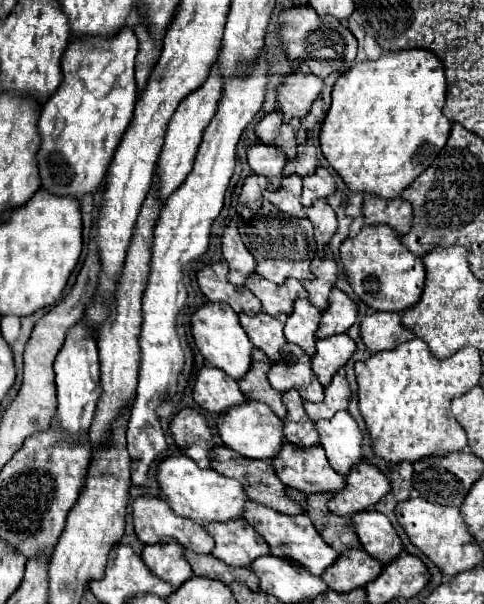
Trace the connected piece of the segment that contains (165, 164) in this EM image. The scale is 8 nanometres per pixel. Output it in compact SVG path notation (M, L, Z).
M211 70L211 78L207 78L205 86L199 86L199 90L195 90L195 94L187 94L187 98L183 98L183 102L175 110L175 114L169 122L169 128L167 128L167 136L165 136L165 144L163 144L159 162L157 162L157 174L161 178L161 190L159 190L161 202L165 202L167 196L175 188L179 188L179 184L191 172L197 148L203 138L203 130L211 122L211 118L217 110L217 102L221 100L221 90L223 90L223 80L219 78L219 70Z

